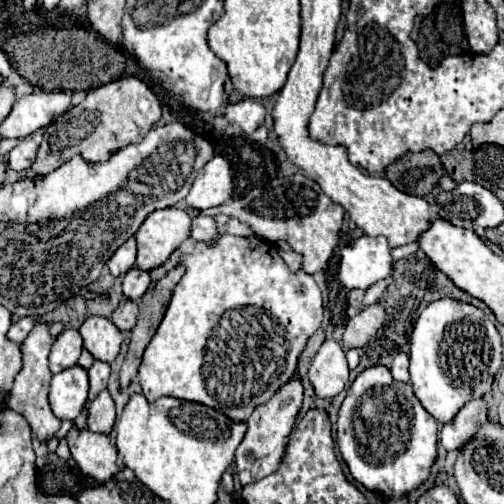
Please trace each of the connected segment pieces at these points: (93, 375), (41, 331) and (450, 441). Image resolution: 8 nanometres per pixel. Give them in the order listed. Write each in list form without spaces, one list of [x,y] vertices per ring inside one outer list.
[[[93,361],[93,365],[89,367],[89,385],[91,385],[91,391],[89,391],[89,401],[101,391],[107,387],[107,379],[109,379],[109,363],[103,363],[103,361]]]
[[[41,321],[41,323],[35,323],[35,327],[31,329],[31,333],[27,335],[27,339],[23,341],[21,345],[21,351],[23,351],[23,369],[19,371],[19,375],[15,377],[15,383],[13,383],[13,389],[11,389],[11,395],[9,395],[9,407],[19,411],[31,431],[35,433],[35,437],[39,441],[49,441],[57,429],[61,427],[61,421],[53,415],[51,407],[49,407],[49,401],[47,401],[47,395],[49,395],[49,381],[51,381],[51,371],[47,367],[47,357],[49,357],[49,351],[51,351],[51,345],[53,345],[53,337],[49,335],[49,323]]]
[[[475,399],[467,403],[467,407],[463,407],[451,423],[443,425],[439,433],[439,443],[447,451],[461,449],[485,421],[487,421],[487,403],[483,399]]]

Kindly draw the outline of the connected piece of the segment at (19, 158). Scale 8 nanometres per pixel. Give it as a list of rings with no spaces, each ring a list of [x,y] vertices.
[[[31,137],[23,139],[15,149],[11,149],[9,153],[9,167],[17,173],[23,173],[31,167],[31,163],[35,163],[35,155],[37,155],[39,143]]]

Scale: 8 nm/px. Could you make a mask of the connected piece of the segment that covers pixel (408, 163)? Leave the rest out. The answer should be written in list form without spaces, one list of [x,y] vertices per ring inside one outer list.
[[[435,151],[407,153],[385,169],[385,177],[403,193],[425,197],[445,175]]]

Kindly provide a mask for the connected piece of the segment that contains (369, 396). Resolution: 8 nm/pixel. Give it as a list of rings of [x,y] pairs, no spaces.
[[[373,365],[357,375],[343,399],[337,445],[351,475],[361,485],[397,499],[429,477],[437,457],[437,421],[419,403],[409,383],[395,381],[385,365]]]

